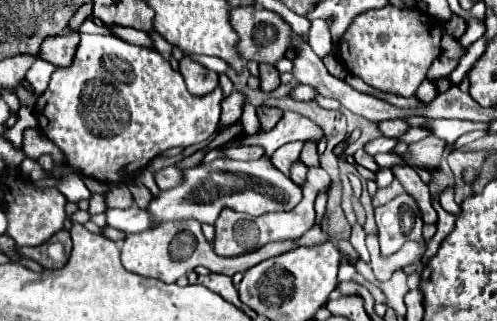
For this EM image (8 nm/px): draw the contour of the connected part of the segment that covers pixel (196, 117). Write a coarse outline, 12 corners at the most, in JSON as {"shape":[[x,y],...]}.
{"shape":[[82,35],[34,105],[102,183],[218,127],[156,51]]}

